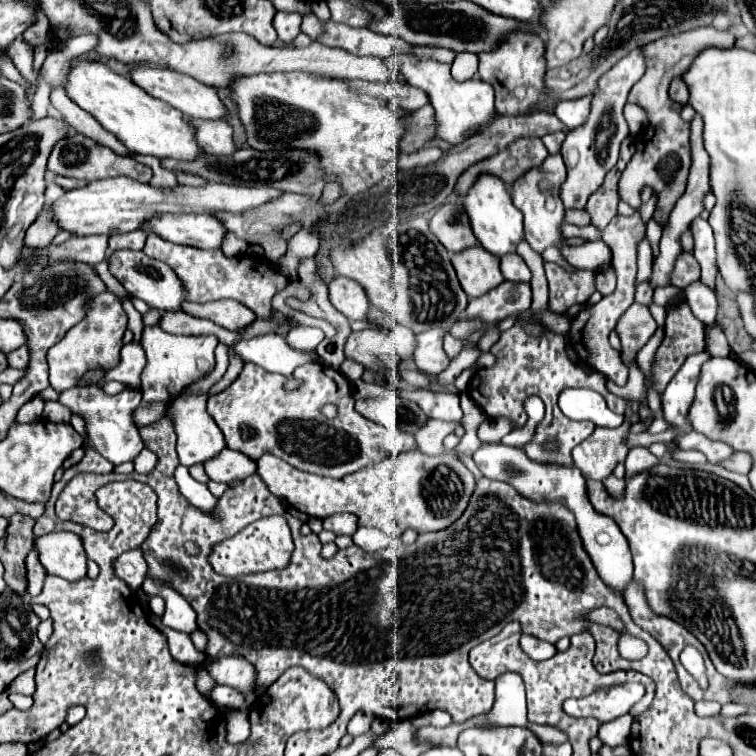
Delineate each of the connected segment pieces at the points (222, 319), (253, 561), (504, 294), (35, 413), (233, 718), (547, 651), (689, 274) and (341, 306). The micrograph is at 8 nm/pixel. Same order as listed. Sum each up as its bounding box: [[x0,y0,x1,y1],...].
[[182,300,256,330],[210,516,294,576],[466,282,532,324],[16,396,44,422],[226,712,250,742],[520,634,556,660],[672,252,700,288],[330,276,370,322]]

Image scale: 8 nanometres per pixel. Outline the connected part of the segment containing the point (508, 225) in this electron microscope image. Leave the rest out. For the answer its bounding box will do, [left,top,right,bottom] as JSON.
[464,174,524,258]

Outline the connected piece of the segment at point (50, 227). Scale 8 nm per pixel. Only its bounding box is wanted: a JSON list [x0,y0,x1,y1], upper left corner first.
[24,206,60,248]

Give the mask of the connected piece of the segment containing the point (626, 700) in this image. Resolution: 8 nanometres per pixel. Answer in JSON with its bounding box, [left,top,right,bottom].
[564,684,644,722]

